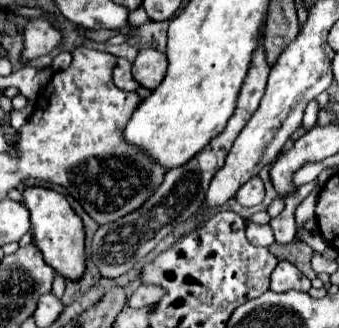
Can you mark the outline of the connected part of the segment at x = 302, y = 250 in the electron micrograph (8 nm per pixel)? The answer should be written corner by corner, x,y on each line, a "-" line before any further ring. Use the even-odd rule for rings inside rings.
289,242
289,244
273,244
269,248
279,260
289,260
291,264
295,264
309,280
313,280
317,274
311,268
311,256
313,250
307,244
299,244
299,242

